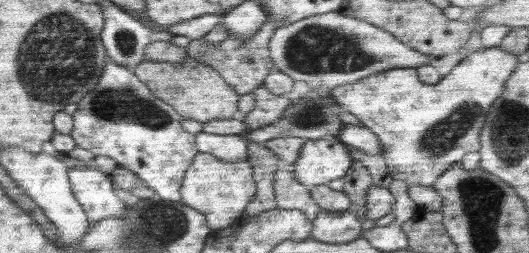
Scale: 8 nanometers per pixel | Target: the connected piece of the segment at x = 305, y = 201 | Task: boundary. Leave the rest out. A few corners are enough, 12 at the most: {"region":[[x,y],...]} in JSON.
{"region":[[275,172],[277,209],[299,209],[311,222],[321,209],[309,186]]}

